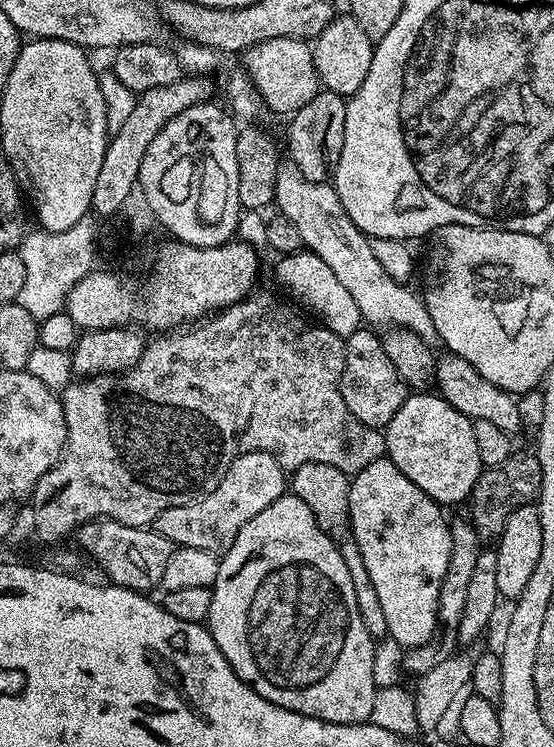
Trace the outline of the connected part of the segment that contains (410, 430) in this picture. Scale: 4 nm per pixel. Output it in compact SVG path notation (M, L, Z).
M428 390L410 394L402 402L398 414L390 418L388 427L383 429L383 434L387 459L392 460L394 466L398 466L398 470L402 470L402 474L406 474L406 478L410 478L410 482L414 482L414 486L423 490L430 499L441 506L449 506L448 504L460 504L463 500L465 503L471 497L482 471L478 445L474 439L474 426L468 416L454 410L450 402Z

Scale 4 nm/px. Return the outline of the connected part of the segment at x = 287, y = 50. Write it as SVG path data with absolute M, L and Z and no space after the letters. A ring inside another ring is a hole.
M270 38L248 49L243 53L242 60L244 60L243 71L247 72L258 94L262 94L262 98L273 113L291 114L302 110L302 106L306 106L306 102L310 102L310 98L314 98L314 94L322 90L309 41L294 38Z

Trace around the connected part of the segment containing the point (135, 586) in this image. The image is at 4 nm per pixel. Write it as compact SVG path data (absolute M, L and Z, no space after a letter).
M87 520L74 533L77 540L94 559L100 563L107 579L119 588L129 588L135 592L151 593L151 588L162 585L162 570L172 553L173 544L151 527L131 528L117 520Z

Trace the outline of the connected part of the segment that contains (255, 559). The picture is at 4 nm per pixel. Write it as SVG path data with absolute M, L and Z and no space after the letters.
M291 494L282 495L274 502L270 502L266 510L254 514L254 518L250 518L250 522L246 522L246 526L238 530L238 538L234 538L234 542L220 556L218 578L211 590L212 601L206 627L211 632L218 650L222 650L226 662L235 670L243 684L249 684L259 696L286 710L294 710L298 714L318 718L322 722L363 724L369 719L378 689L374 680L374 637L366 630L366 622L362 622L362 614L358 610L358 598L354 594L354 582L350 578L350 570L346 570L346 562L342 562L342 554L338 546L334 546L334 542L322 530L322 526L318 526L314 518L314 510L310 510L310 506L302 502L302 498Z

